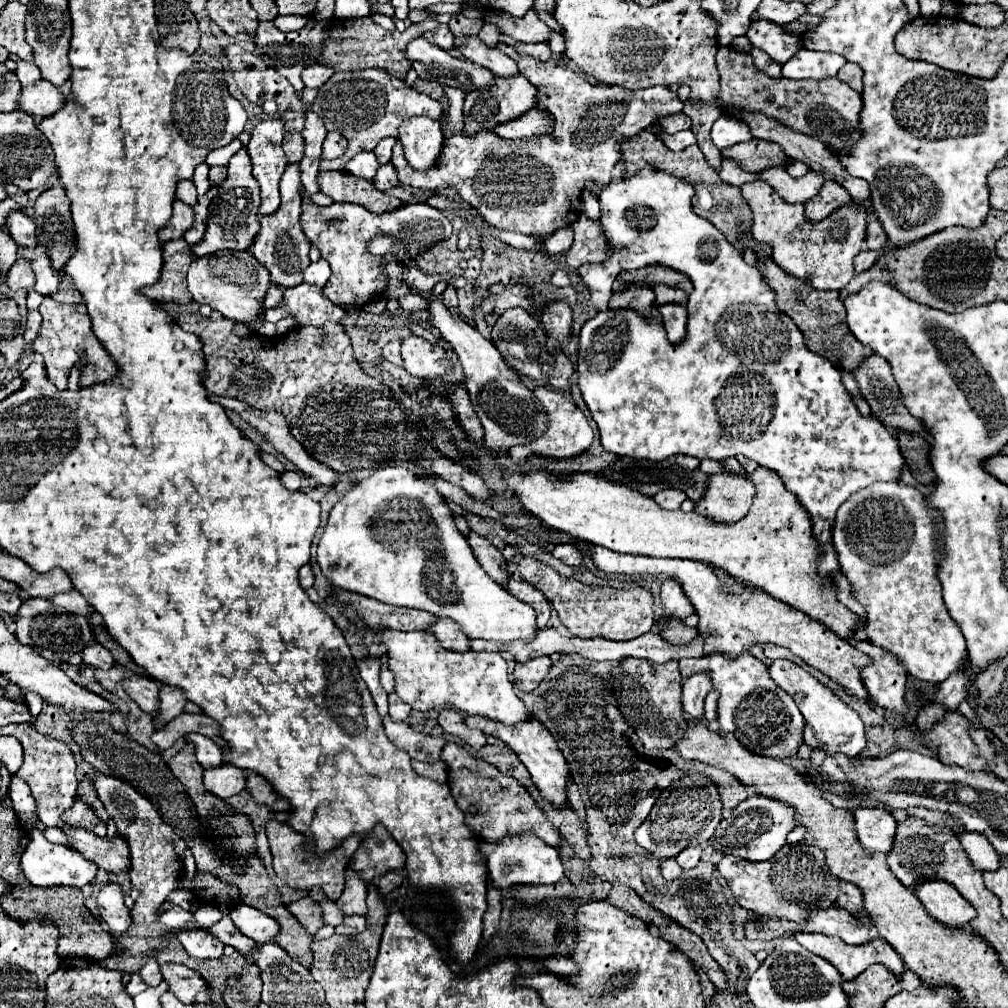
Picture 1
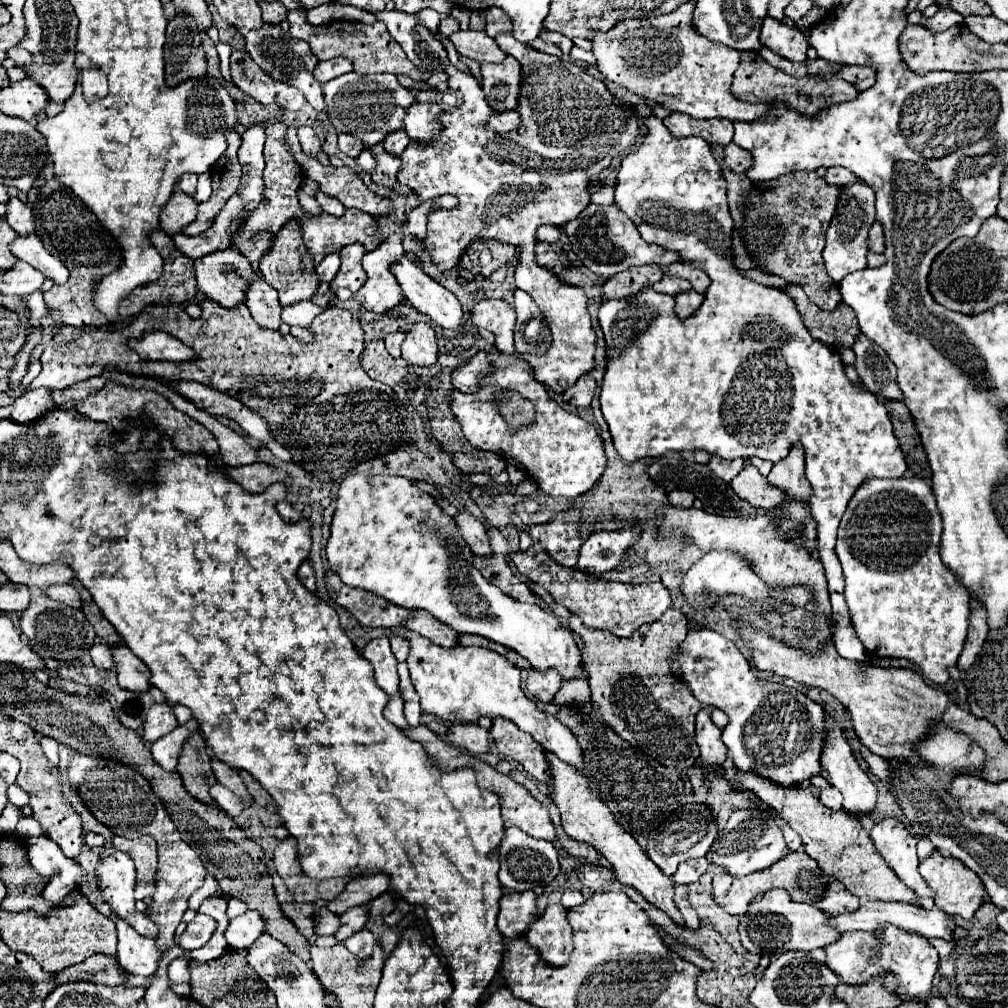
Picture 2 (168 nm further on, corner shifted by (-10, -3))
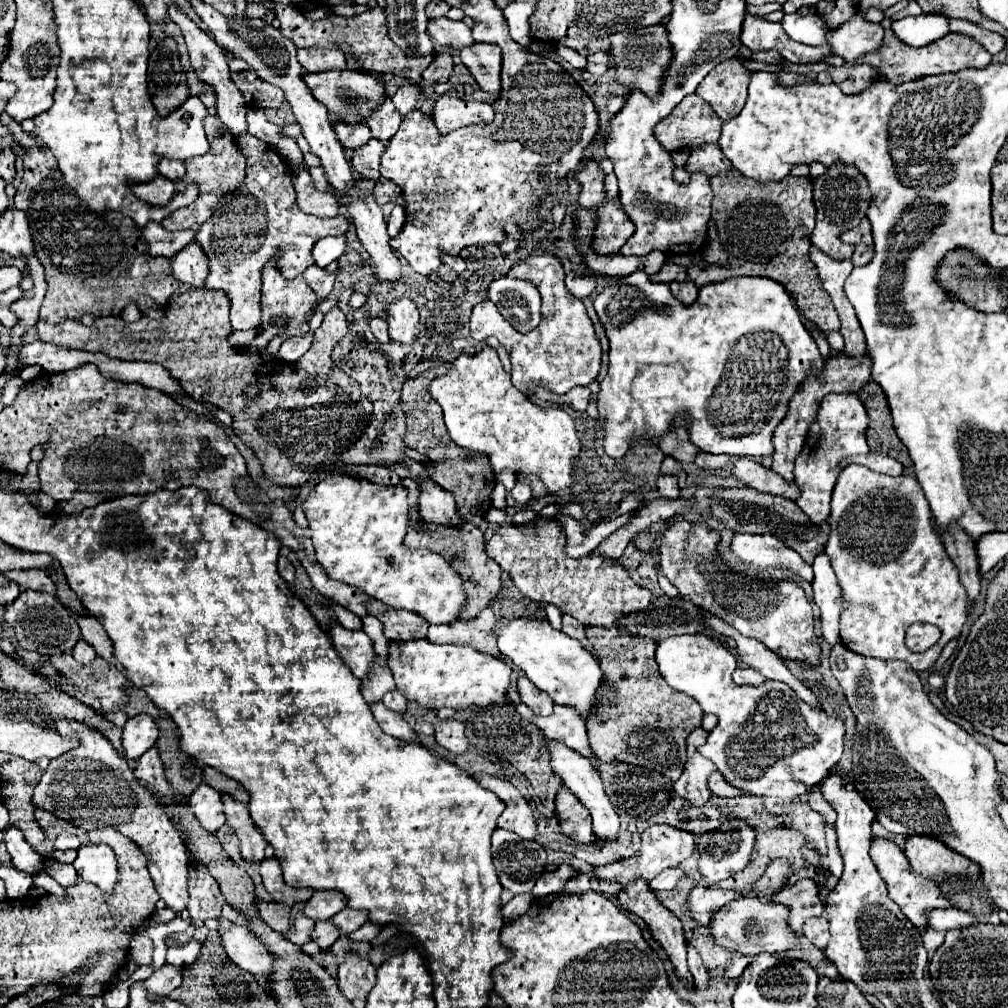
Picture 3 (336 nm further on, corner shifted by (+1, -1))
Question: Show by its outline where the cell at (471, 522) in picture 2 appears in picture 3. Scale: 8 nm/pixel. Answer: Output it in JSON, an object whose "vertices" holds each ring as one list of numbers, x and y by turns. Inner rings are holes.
{"vertices":[[422,482,420,490,420,518,424,518,424,522,440,526,464,524,464,518,458,516,458,508,450,492,434,482]]}

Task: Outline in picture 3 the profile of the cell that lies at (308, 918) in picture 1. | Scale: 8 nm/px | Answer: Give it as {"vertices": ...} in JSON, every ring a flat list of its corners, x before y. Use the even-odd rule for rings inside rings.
{"vertices":[[258,900,258,912,262,916,262,920,276,932,286,934,290,928,290,908,278,902,262,902]]}

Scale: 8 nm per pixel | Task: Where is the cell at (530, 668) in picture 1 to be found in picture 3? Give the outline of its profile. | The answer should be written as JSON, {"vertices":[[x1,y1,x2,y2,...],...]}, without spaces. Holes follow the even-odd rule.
{"vertices":[[520,676,518,678,518,694,520,694,520,700,534,712,534,714,540,714,540,716,548,716,552,714,552,698,548,698,548,694,544,694,544,690,532,686,532,682,528,682,526,676]]}

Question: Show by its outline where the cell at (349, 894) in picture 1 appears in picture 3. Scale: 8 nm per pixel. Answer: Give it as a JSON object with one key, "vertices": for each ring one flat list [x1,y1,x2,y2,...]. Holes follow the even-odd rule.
{"vertices":[[320,920,316,922,314,926,314,932,312,932,312,940,322,948,322,950,328,950,340,936,340,928,336,928,332,924,332,920]]}

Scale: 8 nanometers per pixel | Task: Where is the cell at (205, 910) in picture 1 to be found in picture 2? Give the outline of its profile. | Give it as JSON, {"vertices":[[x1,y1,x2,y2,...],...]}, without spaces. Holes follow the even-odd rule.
{"vertices":[[247,910,245,914,229,920,229,926,225,930,225,940,231,948,237,948,237,950,245,950,249,948,259,934,263,934,265,928,263,928,263,920,259,920,257,912,251,912]]}

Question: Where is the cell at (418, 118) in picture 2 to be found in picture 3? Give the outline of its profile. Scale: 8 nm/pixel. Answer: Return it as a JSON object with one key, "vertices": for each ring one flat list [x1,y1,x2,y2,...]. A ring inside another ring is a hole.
{"vertices":[[414,84,400,86,398,92,392,96,392,102,394,102,396,110,402,114,402,118,418,106,418,100,420,100,420,90]]}

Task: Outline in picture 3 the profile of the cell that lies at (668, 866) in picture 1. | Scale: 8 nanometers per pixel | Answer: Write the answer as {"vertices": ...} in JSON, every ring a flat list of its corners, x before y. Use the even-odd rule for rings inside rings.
{"vertices":[[688,940,688,944,686,944,686,950,688,950,688,966,690,966,692,976,696,978,696,984,698,984,698,986,706,986,708,976,706,976,704,962,702,962,702,958,700,958,700,954,698,954,698,950,696,950,696,946,690,944,690,940]]}

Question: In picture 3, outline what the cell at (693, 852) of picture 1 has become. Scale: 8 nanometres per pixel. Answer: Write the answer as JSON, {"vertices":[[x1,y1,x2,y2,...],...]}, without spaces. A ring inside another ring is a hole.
{"vertices":[[674,866,674,868,664,870,660,876,656,876,654,880,650,880,648,884,650,884,650,888,656,890,656,892,660,892,660,890,674,890,676,884,678,884,678,880,680,880,682,876,684,876,684,870,682,870,680,866]]}

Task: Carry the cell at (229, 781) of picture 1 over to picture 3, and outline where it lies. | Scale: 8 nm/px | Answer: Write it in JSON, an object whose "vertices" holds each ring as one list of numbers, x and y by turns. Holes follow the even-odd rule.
{"vertices":[[202,782,194,790,194,794,188,798,188,802,194,810,194,816,208,832,216,832,226,822,220,792,212,790,212,786,208,786,206,782]]}

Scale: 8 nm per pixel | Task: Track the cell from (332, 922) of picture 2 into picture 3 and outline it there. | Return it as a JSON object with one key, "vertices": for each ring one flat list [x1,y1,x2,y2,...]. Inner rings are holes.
{"vertices":[[296,904,292,906,292,920,290,920,290,930,288,930,288,940,302,946,306,942,310,942,314,930,314,920,304,916,304,904]]}

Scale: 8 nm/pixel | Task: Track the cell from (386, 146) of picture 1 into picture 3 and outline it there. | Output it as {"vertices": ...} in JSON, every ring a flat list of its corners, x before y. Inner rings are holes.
{"vertices":[[386,98,384,104,380,106,380,110,372,112,370,118,366,120,368,128,372,130,372,138,376,138,380,142,388,142,398,132,400,122,402,122,402,118,396,112,396,108,392,106,390,98]]}

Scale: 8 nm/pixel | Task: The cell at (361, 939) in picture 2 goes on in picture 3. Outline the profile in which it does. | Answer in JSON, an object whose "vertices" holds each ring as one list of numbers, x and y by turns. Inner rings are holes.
{"vertices":[[348,950,338,966,338,986,348,1000,366,1000,376,982,376,968,358,952]]}

